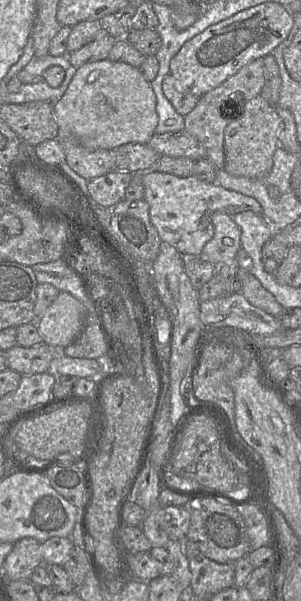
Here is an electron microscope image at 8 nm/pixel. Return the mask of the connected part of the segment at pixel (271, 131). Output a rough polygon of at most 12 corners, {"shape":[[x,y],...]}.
{"shape":[[259,95],[224,129],[224,170],[265,179],[280,146],[276,106]]}

